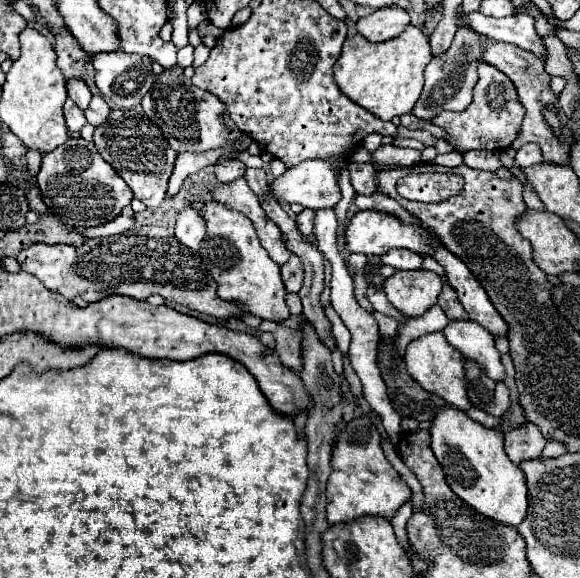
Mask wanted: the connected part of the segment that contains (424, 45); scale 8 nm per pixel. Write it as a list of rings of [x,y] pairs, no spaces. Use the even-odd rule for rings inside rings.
[[[408,25],[398,37],[382,43],[370,43],[362,35],[352,35],[346,39],[334,65],[334,79],[346,97],[376,117],[390,121],[392,117],[410,113],[416,105],[422,93],[424,67],[430,59],[428,37],[414,25]]]

